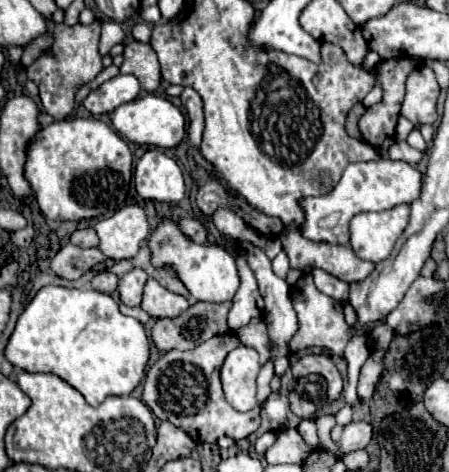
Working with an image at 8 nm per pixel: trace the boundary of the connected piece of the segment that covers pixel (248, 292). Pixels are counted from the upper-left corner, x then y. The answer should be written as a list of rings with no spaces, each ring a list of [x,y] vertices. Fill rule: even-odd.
[[[238,258],[238,276],[240,276],[240,288],[234,296],[234,304],[232,310],[228,314],[228,326],[230,330],[238,330],[240,326],[246,326],[252,318],[262,316],[264,314],[264,300],[258,292],[258,284],[256,284],[256,276],[254,272],[248,268],[244,258]]]

